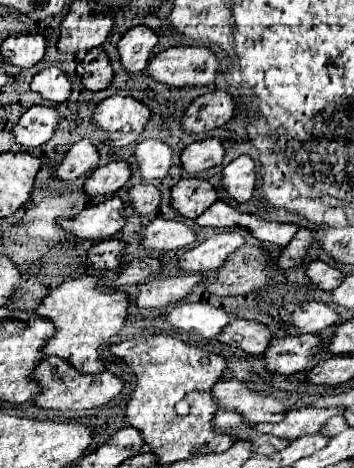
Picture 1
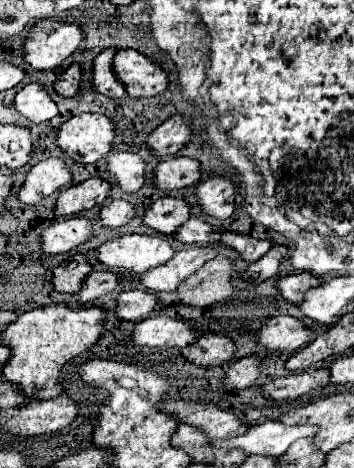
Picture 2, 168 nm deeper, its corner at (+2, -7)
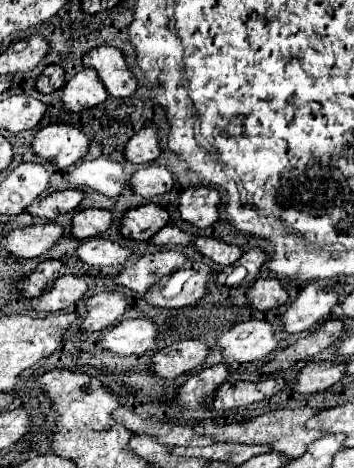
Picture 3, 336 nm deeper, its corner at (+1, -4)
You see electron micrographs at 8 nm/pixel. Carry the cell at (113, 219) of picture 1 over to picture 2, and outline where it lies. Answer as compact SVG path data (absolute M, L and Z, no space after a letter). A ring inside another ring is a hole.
M70 217L66 221L54 223L40 233L42 253L66 253L72 247L78 247L92 235L92 221L82 217Z

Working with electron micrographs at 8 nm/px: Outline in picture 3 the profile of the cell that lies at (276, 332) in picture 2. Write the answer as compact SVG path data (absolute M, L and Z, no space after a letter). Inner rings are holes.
M249 320L235 324L219 338L223 358L229 362L263 360L279 346L279 338L267 320Z

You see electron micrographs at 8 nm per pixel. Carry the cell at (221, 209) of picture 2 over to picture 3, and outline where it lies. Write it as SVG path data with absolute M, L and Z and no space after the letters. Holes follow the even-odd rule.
M191 186L179 198L179 212L181 218L199 226L207 228L217 222L221 210L221 196L217 188L211 186Z

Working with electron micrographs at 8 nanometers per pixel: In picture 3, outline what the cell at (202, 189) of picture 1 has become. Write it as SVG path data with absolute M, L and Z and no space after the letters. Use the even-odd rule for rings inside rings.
M143 204L127 210L125 218L121 218L121 234L131 240L149 240L155 236L165 224L169 224L171 214L167 208L159 204Z

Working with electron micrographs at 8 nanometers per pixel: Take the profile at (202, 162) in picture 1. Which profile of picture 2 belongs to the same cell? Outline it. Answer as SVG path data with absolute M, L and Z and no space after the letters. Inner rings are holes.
M170 157L156 165L152 185L162 191L172 191L196 185L198 181L200 181L200 165L196 159Z

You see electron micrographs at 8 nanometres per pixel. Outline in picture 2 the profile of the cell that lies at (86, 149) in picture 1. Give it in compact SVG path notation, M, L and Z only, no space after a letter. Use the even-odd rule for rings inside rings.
M56 157L44 159L36 163L26 175L18 191L18 201L24 205L36 205L38 201L42 201L42 197L52 195L62 185L70 185L70 179L72 173L68 171L62 159Z

